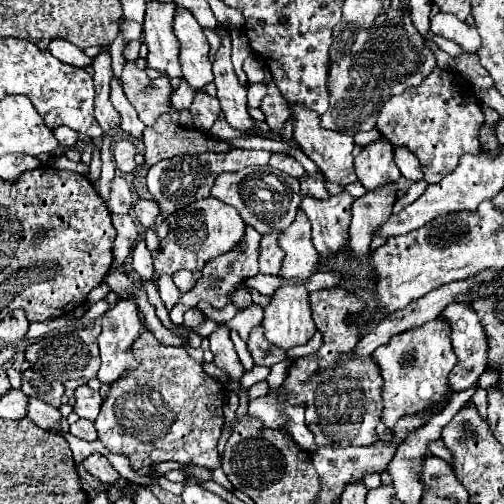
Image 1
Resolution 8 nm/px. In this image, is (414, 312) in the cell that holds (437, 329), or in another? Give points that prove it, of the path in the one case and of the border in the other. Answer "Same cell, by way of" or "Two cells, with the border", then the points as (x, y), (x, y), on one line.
Two cells, with the border (373, 355), (380, 346), (388, 344), (394, 336), (406, 333), (408, 330), (415, 330), (425, 323), (441, 317)

